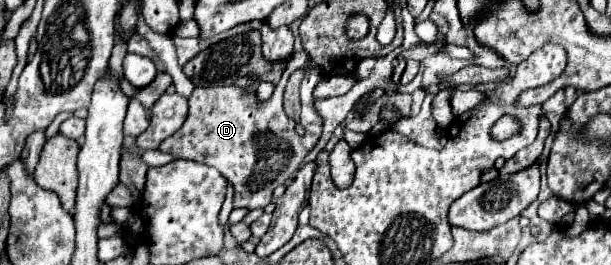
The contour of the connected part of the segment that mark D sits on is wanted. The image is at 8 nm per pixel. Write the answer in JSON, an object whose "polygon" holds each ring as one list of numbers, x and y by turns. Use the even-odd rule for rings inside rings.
{"polygon":[[293,52,291,62,287,64,281,82,275,88,275,94,269,100,259,100,257,94,249,94,245,88,239,86,209,86,209,88,195,88,191,98,189,98,189,116,185,124,163,144,159,146,161,152,167,152,175,158,187,158,187,160,199,160,209,166,215,166,235,188,235,198,233,198,233,208,263,208,271,202,273,190,279,184,285,184,303,164,303,158,307,152,317,144,321,136,321,118,313,108,313,88,317,82,323,78,323,72,311,64,311,56,305,52],[293,72,303,72,303,82,301,82,301,116,297,120,289,118,283,108,283,90,287,80,291,78]]}

